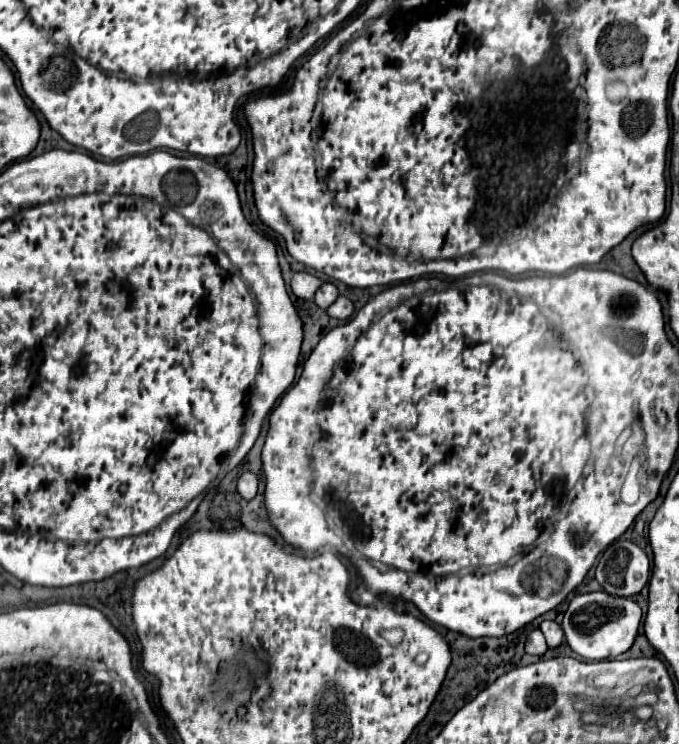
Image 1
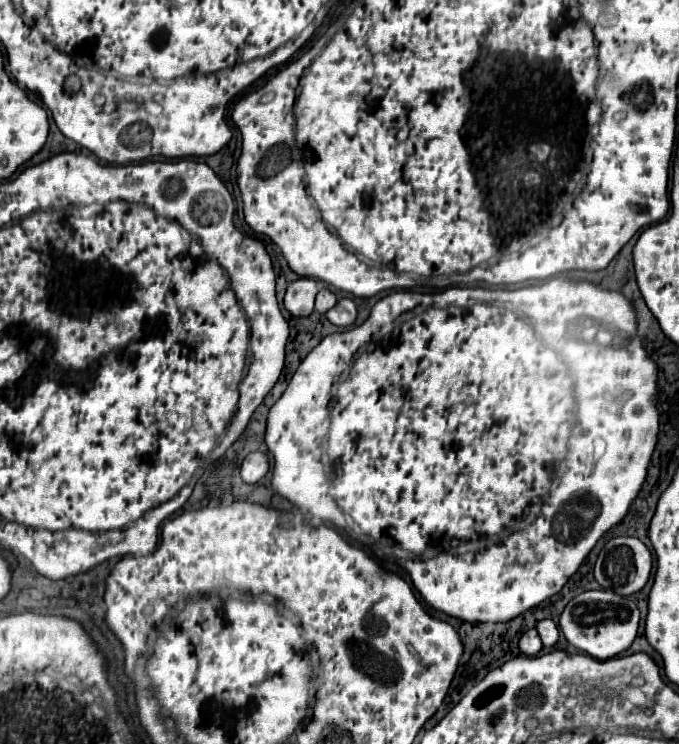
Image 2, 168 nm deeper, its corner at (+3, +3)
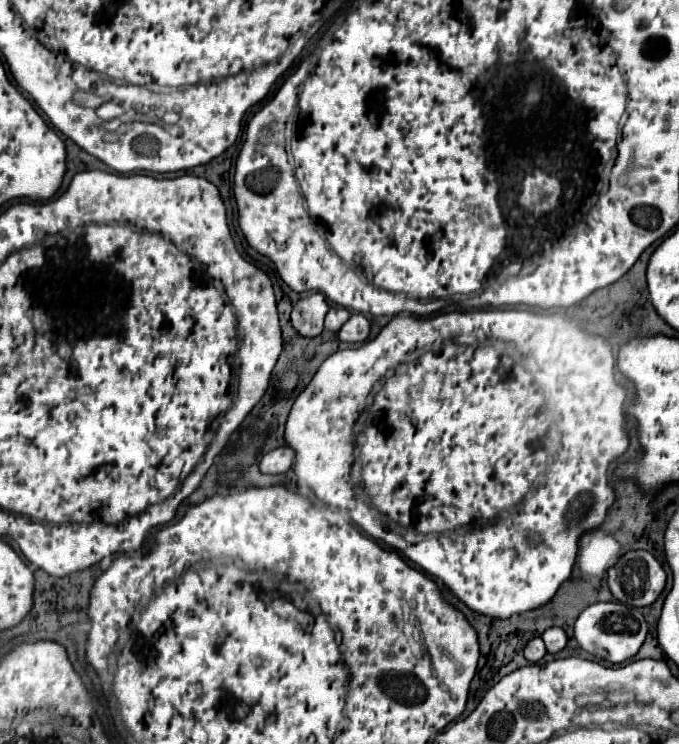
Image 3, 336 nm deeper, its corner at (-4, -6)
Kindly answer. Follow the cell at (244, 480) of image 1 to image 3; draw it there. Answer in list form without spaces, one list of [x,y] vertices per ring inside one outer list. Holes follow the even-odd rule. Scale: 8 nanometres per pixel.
[[[287,446],[271,450],[261,458],[259,470],[261,470],[261,474],[283,474],[283,472],[287,472],[291,468],[293,456],[295,456],[295,452],[291,448],[287,448]]]

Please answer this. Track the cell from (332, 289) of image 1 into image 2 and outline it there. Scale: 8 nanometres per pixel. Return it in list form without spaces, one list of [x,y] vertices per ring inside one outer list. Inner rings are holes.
[[[320,289],[318,291],[318,295],[316,295],[316,311],[318,313],[326,313],[328,309],[332,309],[334,305],[336,305],[336,295],[332,293],[332,291],[328,291],[328,289]]]

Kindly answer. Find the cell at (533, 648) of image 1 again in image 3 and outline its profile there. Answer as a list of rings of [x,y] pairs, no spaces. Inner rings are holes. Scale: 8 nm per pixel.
[[[533,638],[533,640],[529,640],[529,644],[525,646],[525,658],[527,658],[529,662],[539,662],[545,654],[547,654],[547,650],[545,650],[545,644],[543,644],[541,638]]]

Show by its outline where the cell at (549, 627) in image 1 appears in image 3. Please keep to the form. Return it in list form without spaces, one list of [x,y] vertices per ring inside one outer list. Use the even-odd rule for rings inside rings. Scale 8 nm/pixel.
[[[557,626],[545,630],[541,638],[543,638],[545,648],[547,648],[549,654],[561,652],[561,650],[565,648],[565,644],[567,644],[567,634],[565,634],[565,630],[563,630],[563,628],[557,628]]]

